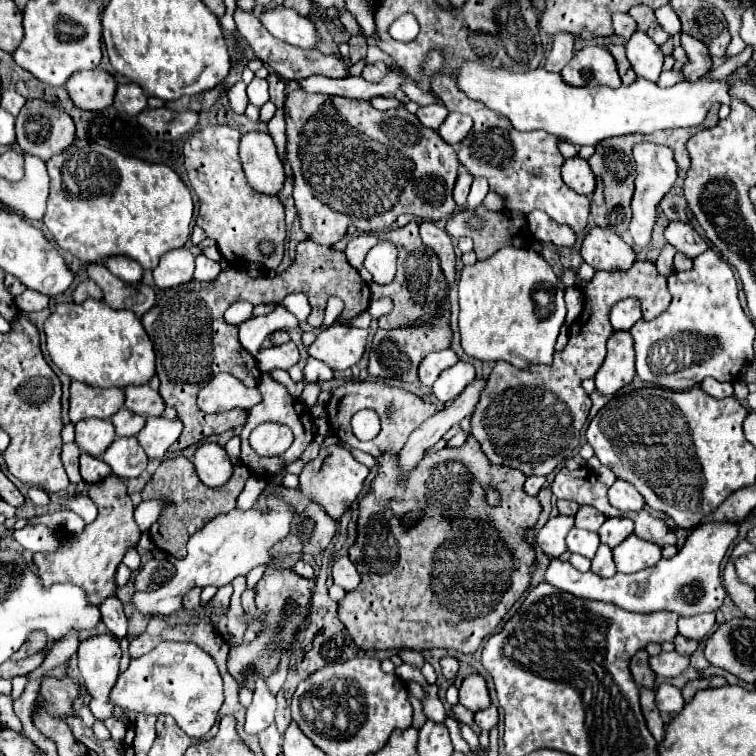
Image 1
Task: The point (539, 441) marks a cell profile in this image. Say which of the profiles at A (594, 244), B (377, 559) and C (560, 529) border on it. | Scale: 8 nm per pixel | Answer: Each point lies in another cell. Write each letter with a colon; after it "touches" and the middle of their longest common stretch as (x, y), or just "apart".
A: touches (616, 270)
B: touches (495, 464)
C: apart

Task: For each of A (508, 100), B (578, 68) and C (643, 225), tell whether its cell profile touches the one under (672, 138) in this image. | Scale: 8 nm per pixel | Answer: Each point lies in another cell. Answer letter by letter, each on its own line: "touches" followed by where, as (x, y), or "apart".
A: touches (681, 127)
B: apart
C: touches (671, 147)

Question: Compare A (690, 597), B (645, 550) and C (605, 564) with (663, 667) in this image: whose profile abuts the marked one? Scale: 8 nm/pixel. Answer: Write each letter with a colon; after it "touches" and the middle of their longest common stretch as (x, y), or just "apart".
A: apart
B: apart
C: apart

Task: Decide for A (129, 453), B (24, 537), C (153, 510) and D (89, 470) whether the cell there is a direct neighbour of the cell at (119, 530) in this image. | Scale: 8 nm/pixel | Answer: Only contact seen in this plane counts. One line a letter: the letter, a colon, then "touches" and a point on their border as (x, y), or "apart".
A: touches (118, 476)
B: touches (51, 551)
C: touches (136, 520)
D: touches (102, 480)

